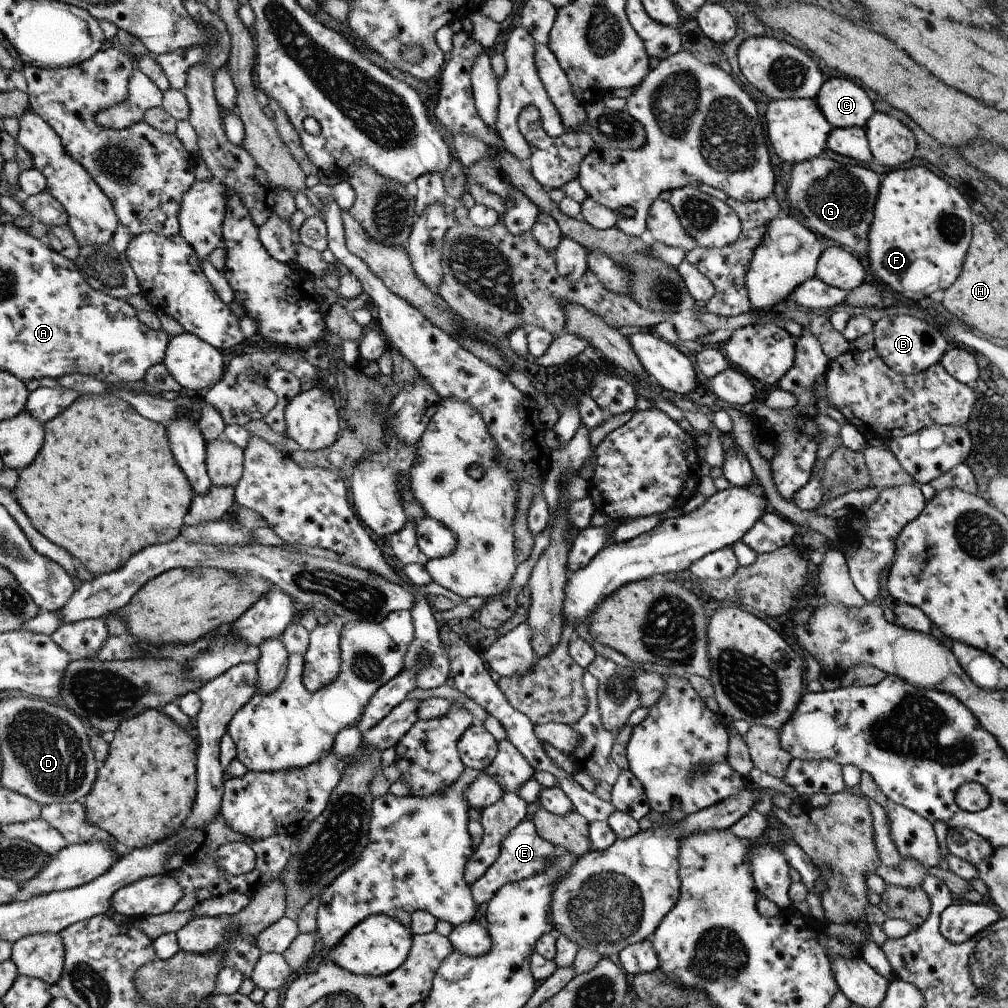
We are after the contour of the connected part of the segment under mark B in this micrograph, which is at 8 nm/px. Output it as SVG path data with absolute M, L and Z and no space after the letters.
M910 315L885 316L874 323L873 326L875 351L886 363L886 366L898 374L918 374L928 370L932 364L941 362L944 352L950 344L946 334L936 325L929 325L924 319Z

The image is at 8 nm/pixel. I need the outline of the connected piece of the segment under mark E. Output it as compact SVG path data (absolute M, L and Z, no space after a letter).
M524 819L516 828L510 831L508 836L504 837L498 860L488 870L485 870L484 874L476 882L469 885L473 899L477 904L486 904L486 902L494 898L494 894L505 884L520 882L520 880L538 874L538 872L544 872L546 866L552 866L552 860L556 856L560 856L560 853L557 846L540 838L532 820Z

